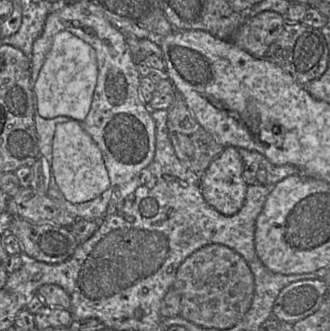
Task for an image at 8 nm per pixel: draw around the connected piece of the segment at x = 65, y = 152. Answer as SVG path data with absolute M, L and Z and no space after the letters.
M68 119L56 125L52 142L52 167L57 185L71 203L92 200L110 186L102 152L79 121Z

